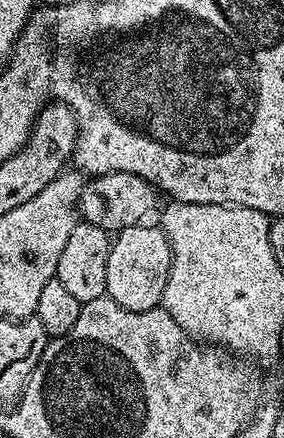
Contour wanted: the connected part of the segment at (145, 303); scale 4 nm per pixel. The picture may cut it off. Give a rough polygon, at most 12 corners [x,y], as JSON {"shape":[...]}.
{"shape":[[142,222],[116,233],[105,295],[123,310],[158,307],[171,246]]}

